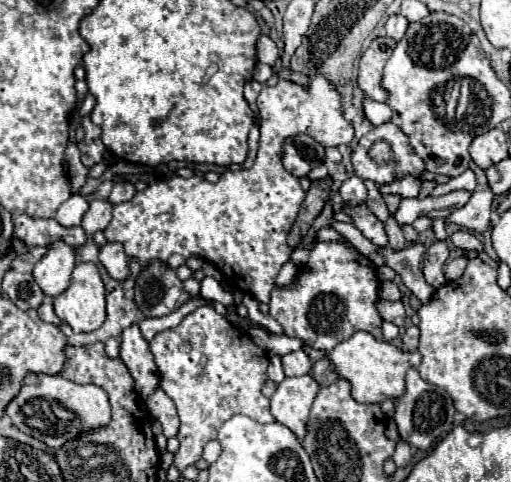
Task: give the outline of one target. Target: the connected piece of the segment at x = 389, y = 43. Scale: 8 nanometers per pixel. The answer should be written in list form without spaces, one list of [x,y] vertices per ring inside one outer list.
[[[378,37],[360,57],[358,67],[358,85],[374,101],[388,101],[388,91],[380,85],[382,71],[396,47],[396,41],[390,37]]]

